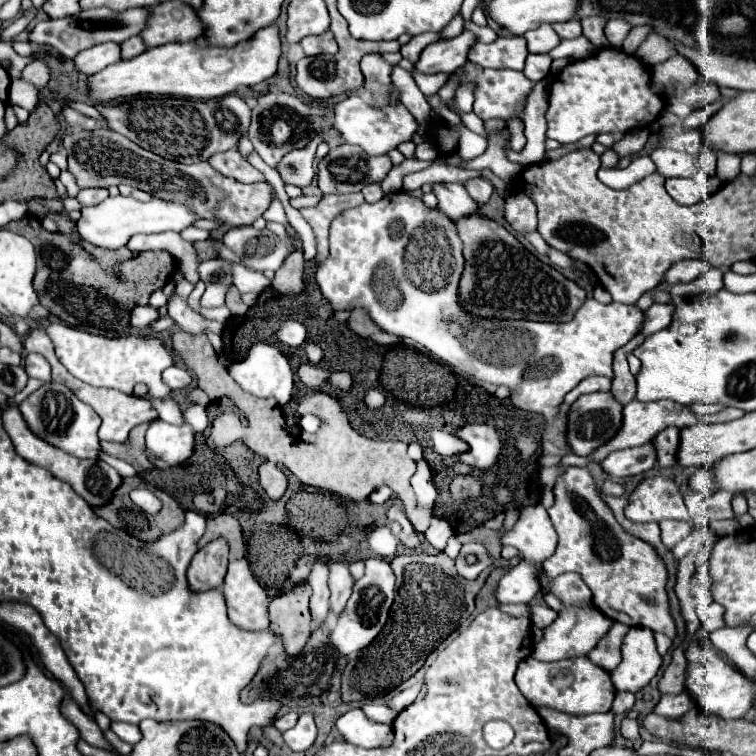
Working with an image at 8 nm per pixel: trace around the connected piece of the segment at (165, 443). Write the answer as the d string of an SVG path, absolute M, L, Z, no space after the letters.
M159 419L159 423L151 423L145 433L147 447L161 457L161 461L169 465L179 465L191 457L195 445L195 431L185 421L183 425L167 425Z

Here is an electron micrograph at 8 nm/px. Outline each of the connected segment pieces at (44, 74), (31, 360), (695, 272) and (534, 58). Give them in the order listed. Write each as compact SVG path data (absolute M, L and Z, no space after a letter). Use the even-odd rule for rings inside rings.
M43 59L33 61L33 63L31 63L31 65L27 65L27 67L25 67L25 71L23 71L23 79L31 81L31 83L33 83L33 85L37 85L37 87L47 85L49 75L51 75L51 71L49 71L49 67L47 67L47 63L45 63Z
M29 353L29 355L25 355L23 365L25 365L25 371L29 373L29 377L41 379L43 383L51 381L51 367L49 367L49 363L47 363L47 359L43 355Z
M677 261L671 265L671 269L665 273L667 283L691 283L697 279L703 271L707 271L711 265L705 261Z
M529 55L523 73L525 73L525 77L529 77L531 81L537 83L549 75L549 69L551 69L551 57L549 55Z

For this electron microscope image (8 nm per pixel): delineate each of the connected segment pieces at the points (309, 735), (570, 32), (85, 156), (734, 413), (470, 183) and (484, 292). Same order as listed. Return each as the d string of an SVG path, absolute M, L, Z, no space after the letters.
M303 713L297 725L283 733L283 739L291 751L305 751L313 745L317 735L317 727L313 721L313 713Z
M579 21L553 23L553 29L555 29L555 33L557 33L561 39L575 39L575 37L581 35L581 25L579 25Z
M111 129L77 131L63 139L67 151L69 171L77 177L81 189L85 187L109 187L109 185L131 185L149 191L153 197L169 201L185 201L203 219L221 219L225 227L251 225L259 215L263 215L271 201L271 185L267 183L239 183L237 179L223 177L219 173L219 187L211 181L217 179L217 171L207 163L185 165L159 157L147 149L141 149L127 137Z
M727 407L723 411L719 411L717 415L707 415L705 421L709 423L725 423L725 421L733 421L733 419L739 419L745 411L743 409L733 409L733 407Z
M477 177L467 179L463 183L463 187L469 191L473 201L477 201L479 205L485 205L489 201L489 197L491 197L491 183L477 183Z
M461 217L455 221L457 235L463 241L465 273L461 275L461 307L469 315L485 319L537 319L537 321L571 321L585 293L577 283L567 281L553 267L533 257L501 223L489 217Z

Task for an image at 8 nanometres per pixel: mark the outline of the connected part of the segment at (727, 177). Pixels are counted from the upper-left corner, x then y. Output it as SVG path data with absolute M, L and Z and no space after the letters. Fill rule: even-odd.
M714 151L719 161L716 176L723 182L733 180L741 172L741 157L739 155L731 156L730 154Z

